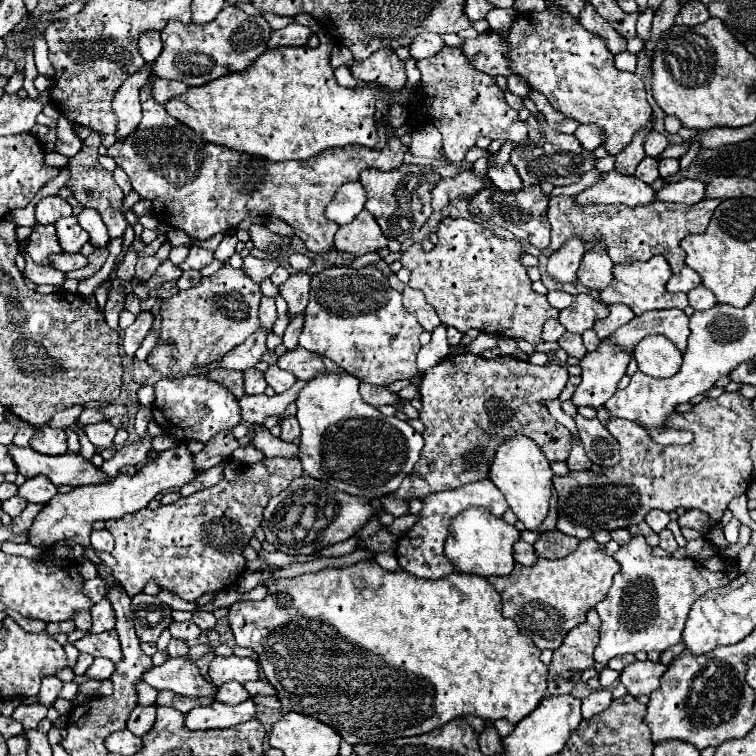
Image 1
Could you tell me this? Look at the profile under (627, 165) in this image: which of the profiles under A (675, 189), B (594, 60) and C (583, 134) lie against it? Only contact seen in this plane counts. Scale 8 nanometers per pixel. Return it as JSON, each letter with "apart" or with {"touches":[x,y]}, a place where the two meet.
{"A":"apart","B":{"touches":[631,138]},"C":"apart"}

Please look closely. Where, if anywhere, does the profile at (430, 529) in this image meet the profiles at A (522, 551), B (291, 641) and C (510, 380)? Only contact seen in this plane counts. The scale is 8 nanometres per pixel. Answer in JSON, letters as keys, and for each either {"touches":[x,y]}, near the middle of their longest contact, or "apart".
{"A":"apart","B":{"touches":[424,578]},"C":{"touches":[456,487]}}

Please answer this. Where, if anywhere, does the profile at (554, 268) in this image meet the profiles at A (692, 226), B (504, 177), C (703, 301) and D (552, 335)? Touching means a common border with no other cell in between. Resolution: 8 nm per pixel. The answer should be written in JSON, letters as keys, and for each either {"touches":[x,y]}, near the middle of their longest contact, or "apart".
{"A":{"touches":[570,239]},"B":"apart","C":"apart","D":"apart"}

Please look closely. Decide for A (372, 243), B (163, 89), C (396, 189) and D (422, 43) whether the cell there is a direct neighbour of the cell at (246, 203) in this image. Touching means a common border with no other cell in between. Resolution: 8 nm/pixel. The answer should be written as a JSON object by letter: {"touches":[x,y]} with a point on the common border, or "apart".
{"A":{"touches":[333,236]},"B":{"touches":[157,100]},"C":{"touches":[379,169]},"D":"apart"}

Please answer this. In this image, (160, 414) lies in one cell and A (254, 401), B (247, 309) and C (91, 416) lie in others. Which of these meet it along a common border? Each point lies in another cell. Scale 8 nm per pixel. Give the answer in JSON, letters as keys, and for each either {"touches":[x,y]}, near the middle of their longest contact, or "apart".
{"A":{"touches":[240,410]},"B":{"touches":[185,375]},"C":"apart"}

